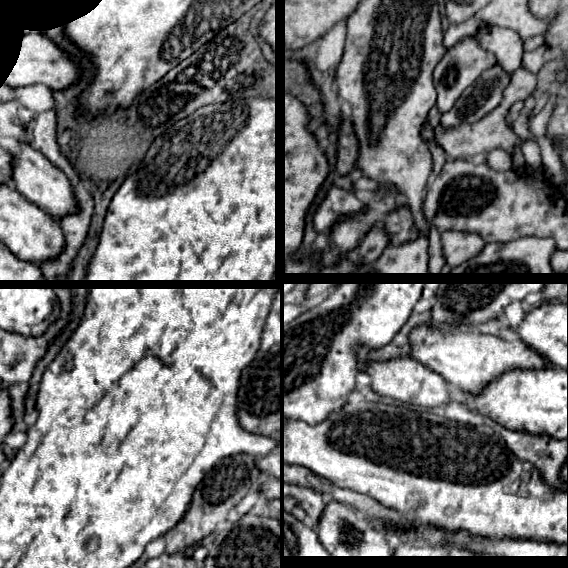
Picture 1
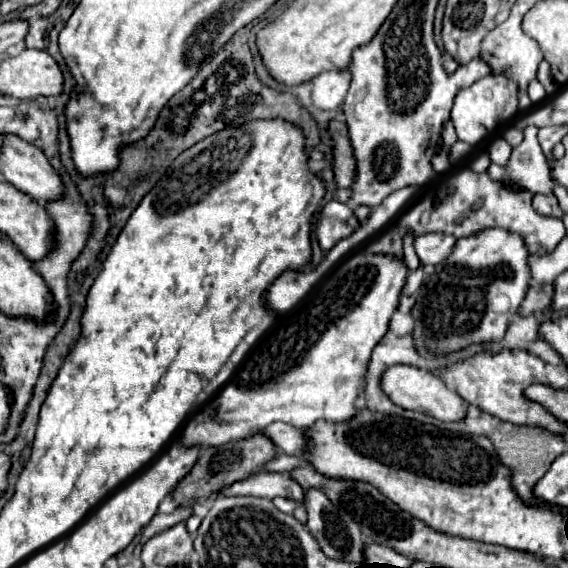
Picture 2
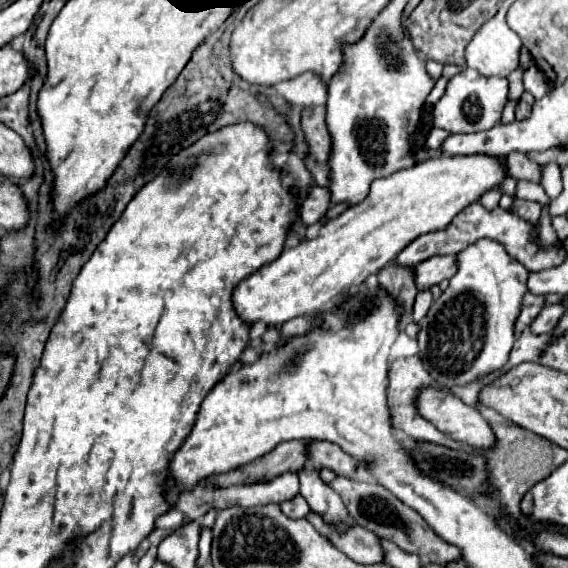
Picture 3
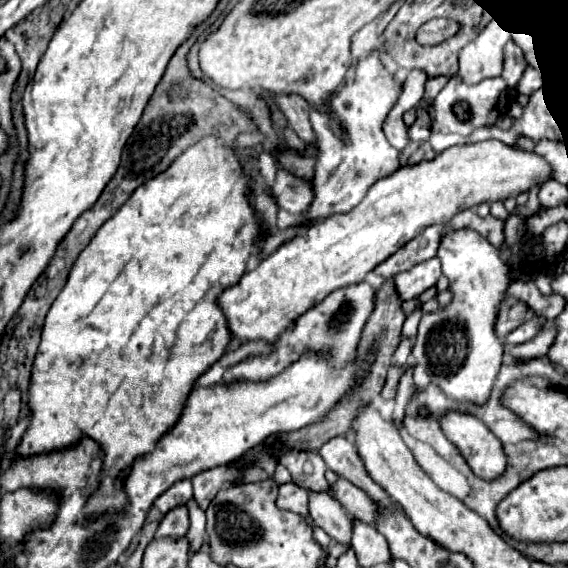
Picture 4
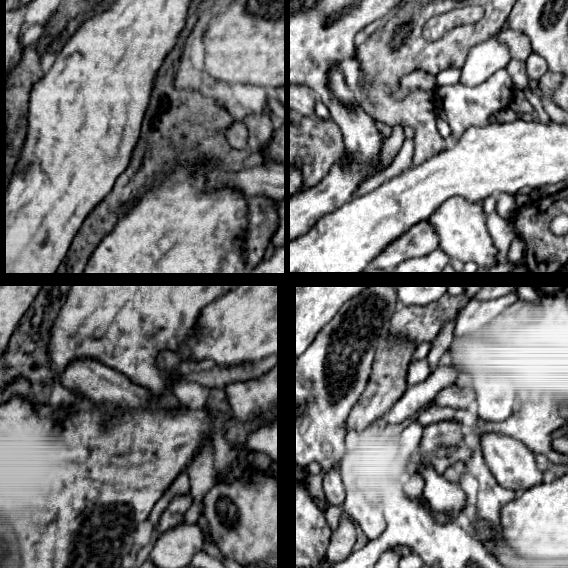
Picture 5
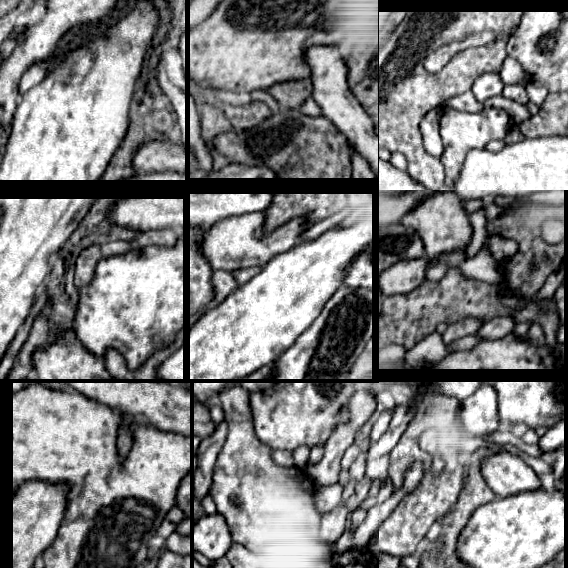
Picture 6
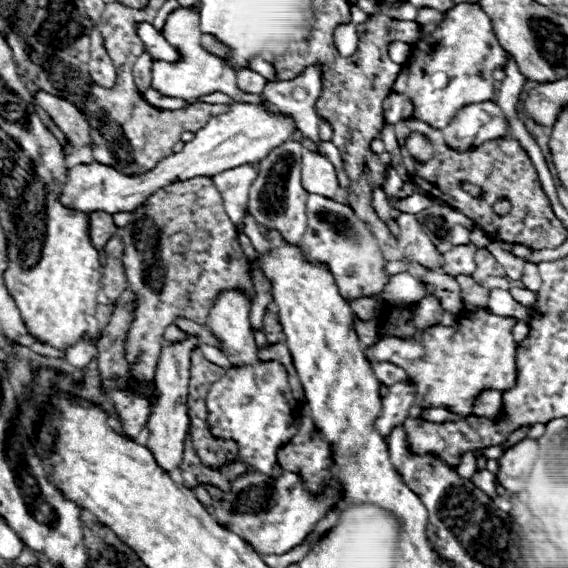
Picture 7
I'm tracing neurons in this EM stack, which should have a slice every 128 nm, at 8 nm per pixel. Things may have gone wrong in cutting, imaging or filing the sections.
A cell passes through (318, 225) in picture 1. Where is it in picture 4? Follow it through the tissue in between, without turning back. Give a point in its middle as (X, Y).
(290, 193)

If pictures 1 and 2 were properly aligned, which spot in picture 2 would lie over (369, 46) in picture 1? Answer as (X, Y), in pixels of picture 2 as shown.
(379, 70)

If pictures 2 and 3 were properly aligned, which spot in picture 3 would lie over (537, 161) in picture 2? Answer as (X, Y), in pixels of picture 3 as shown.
(552, 179)

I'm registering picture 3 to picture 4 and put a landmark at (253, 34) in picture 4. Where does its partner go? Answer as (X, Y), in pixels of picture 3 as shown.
(255, 37)

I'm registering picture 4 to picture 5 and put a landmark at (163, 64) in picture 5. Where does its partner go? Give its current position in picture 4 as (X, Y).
(156, 71)

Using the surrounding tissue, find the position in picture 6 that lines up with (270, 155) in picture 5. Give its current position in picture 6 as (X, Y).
(264, 156)

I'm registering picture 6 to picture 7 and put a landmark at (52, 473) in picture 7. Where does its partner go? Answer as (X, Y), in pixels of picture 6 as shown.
(35, 101)

